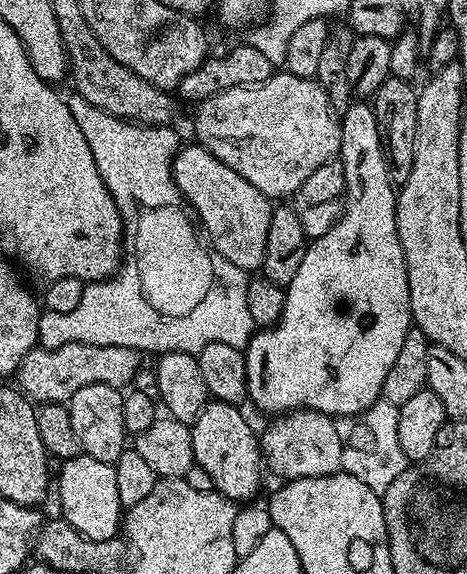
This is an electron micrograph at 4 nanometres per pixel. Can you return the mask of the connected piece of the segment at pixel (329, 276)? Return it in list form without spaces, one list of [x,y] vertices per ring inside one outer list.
[[[355,102],[346,112],[342,113],[341,123],[341,146],[339,147],[338,159],[343,162],[345,170],[345,199],[341,204],[341,215],[325,234],[314,237],[307,245],[305,258],[301,258],[301,267],[297,269],[297,274],[293,274],[293,282],[286,285],[287,301],[283,317],[278,324],[256,331],[251,338],[247,358],[247,394],[254,398],[259,392],[259,400],[263,403],[263,408],[270,414],[282,414],[288,410],[297,408],[312,408],[318,412],[332,418],[340,416],[357,416],[366,410],[376,400],[380,399],[385,374],[389,374],[389,366],[397,358],[397,353],[401,350],[401,342],[405,342],[405,334],[413,327],[411,318],[411,303],[409,302],[409,278],[407,277],[407,267],[403,257],[403,247],[397,234],[397,222],[395,221],[395,197],[397,195],[396,185],[391,183],[389,170],[387,169],[387,158],[383,154],[383,143],[377,130],[377,118],[374,107],[367,102]]]

